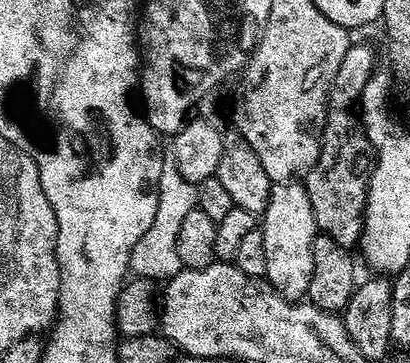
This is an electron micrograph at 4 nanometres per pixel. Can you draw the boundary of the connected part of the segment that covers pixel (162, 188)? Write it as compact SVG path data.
M166 165L160 171L160 179L156 182L155 189L154 221L150 225L150 229L146 229L146 233L142 233L138 245L134 245L128 266L133 276L153 281L167 281L182 270L176 248L178 225L182 225L186 213L190 213L196 206L196 184L186 181L178 173L175 165Z

